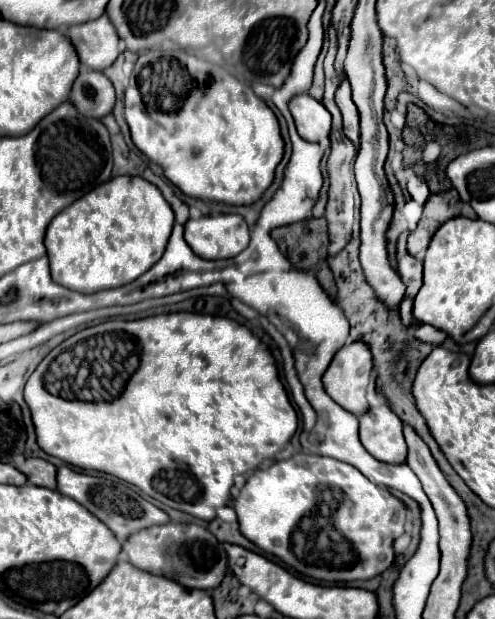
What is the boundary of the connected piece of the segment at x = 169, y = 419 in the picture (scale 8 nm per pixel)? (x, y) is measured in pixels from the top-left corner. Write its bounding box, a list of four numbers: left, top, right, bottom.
[25,311,297,520]

